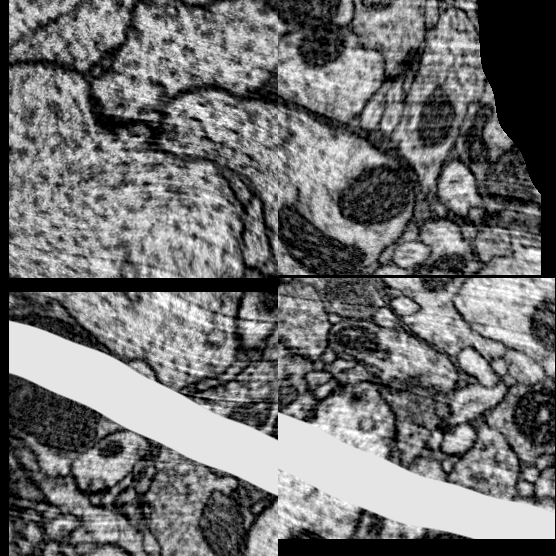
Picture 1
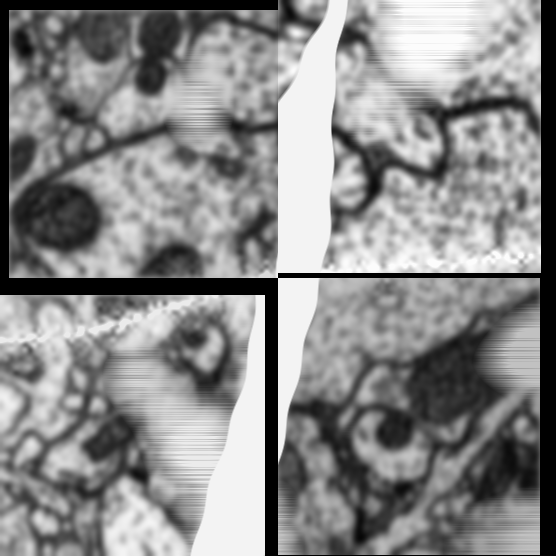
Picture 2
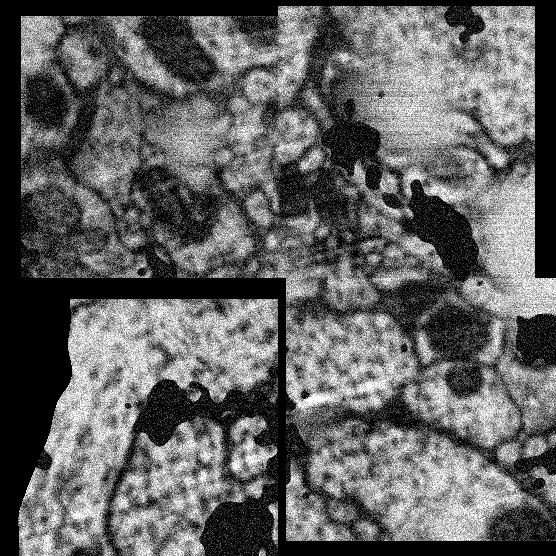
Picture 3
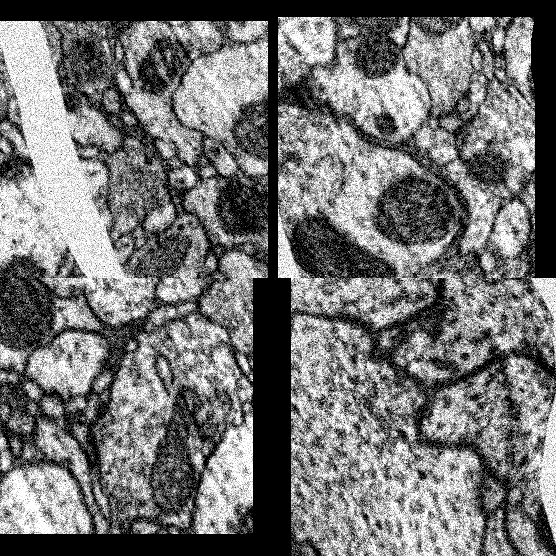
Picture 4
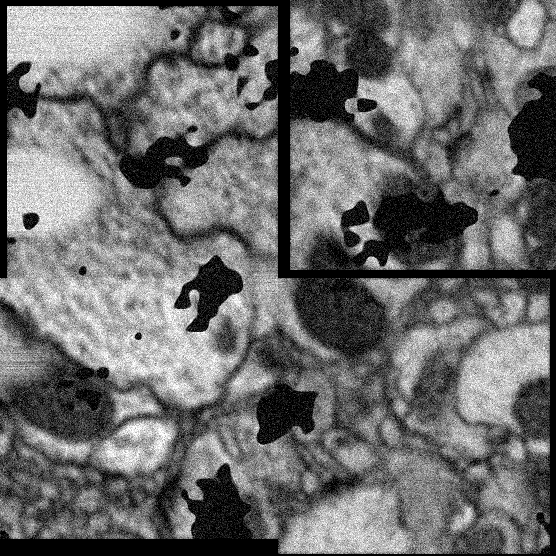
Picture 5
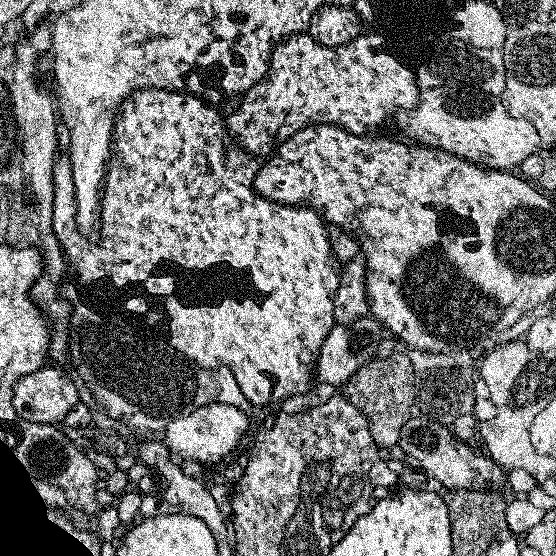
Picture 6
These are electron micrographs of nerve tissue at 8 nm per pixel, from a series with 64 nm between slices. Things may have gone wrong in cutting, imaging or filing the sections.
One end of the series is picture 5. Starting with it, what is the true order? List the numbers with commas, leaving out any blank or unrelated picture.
5, 4, 6, 1, 2, 3

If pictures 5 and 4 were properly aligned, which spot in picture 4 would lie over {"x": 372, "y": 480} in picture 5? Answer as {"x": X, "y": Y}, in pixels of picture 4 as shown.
{"x": 89, "y": 150}

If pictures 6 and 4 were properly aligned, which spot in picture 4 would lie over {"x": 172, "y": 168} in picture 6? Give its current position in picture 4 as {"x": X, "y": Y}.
{"x": 334, "y": 397}

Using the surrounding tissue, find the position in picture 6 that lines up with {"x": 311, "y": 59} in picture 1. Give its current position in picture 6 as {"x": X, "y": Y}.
{"x": 453, "y": 113}

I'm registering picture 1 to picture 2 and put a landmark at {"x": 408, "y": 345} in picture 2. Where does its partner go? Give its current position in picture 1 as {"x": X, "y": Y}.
{"x": 119, "y": 341}

